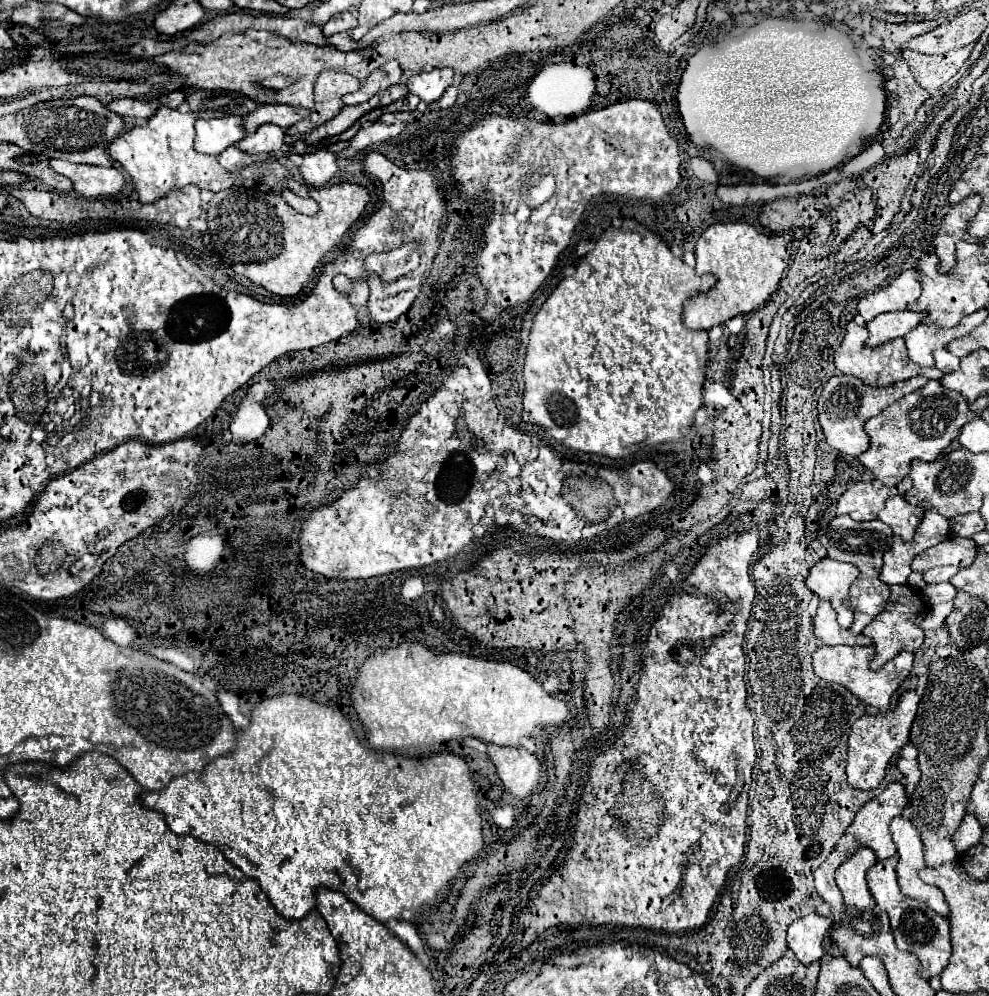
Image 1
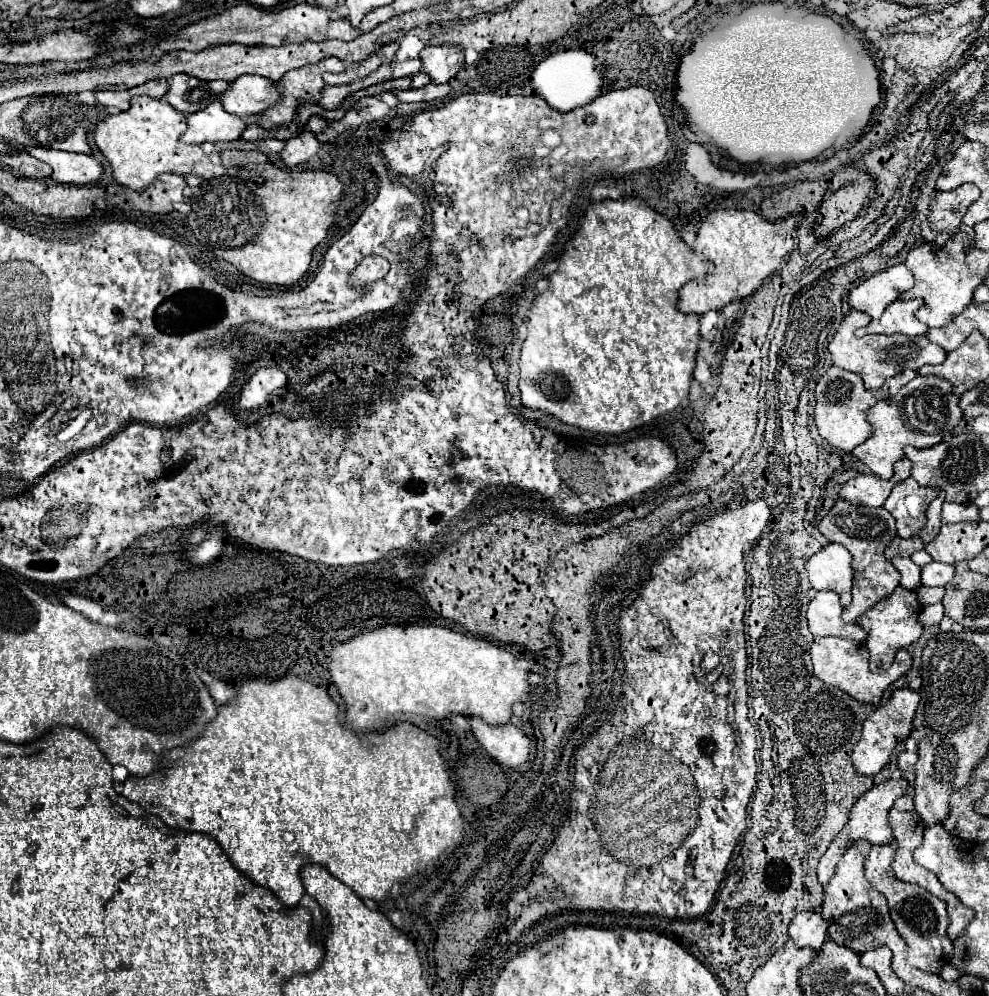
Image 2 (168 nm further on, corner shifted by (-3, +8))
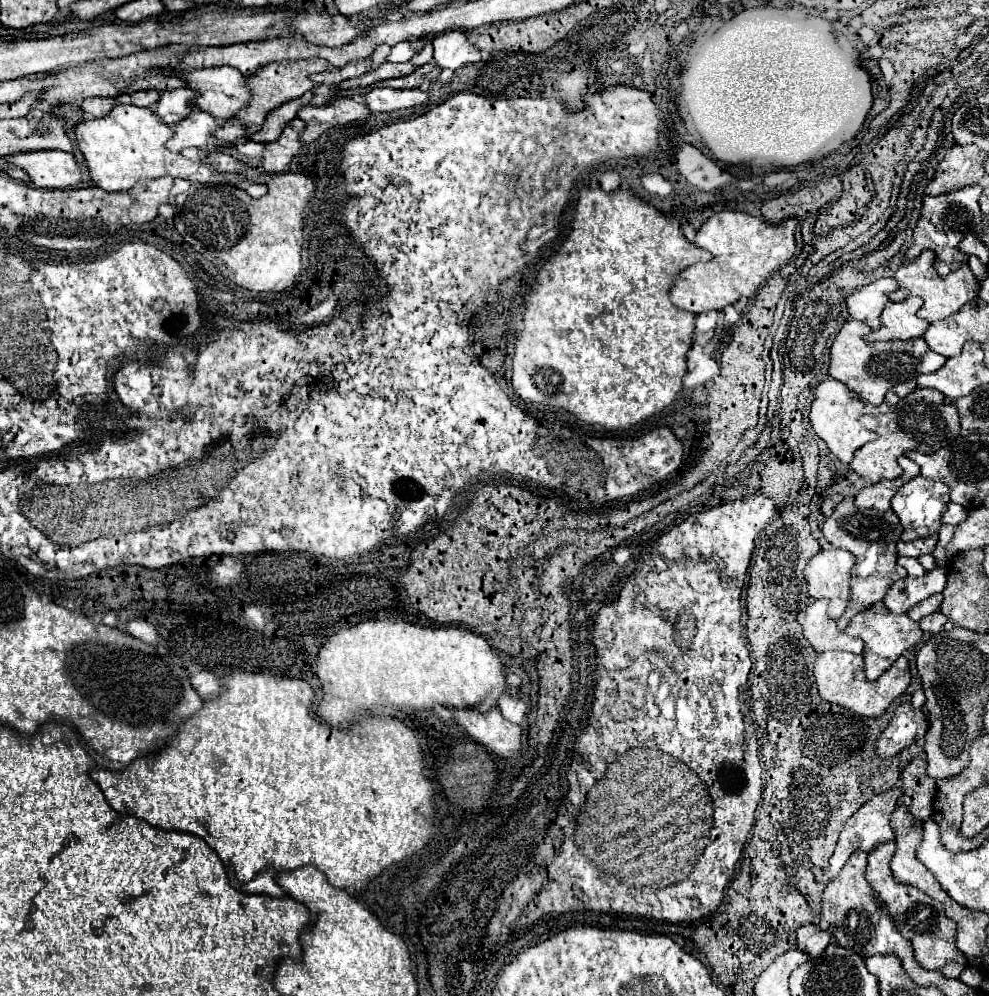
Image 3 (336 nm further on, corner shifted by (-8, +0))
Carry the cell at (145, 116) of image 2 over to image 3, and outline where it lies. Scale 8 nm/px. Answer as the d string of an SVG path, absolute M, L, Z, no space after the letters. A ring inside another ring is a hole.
M123 104L113 108L103 118L83 120L81 124L75 126L75 138L79 150L87 160L91 178L99 188L107 192L131 190L139 180L161 178L161 176L185 178L189 182L201 182L201 184L211 182L215 172L209 166L191 162L185 156L169 152L165 148L165 142L173 134L175 130L163 124L163 120L159 120L159 116L155 116L151 108L123 106Z

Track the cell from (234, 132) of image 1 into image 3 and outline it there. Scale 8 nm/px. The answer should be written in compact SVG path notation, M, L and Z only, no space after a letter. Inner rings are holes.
M191 112L185 120L175 124L175 136L165 144L171 152L181 152L183 148L203 148L207 142L215 142L215 130L221 128L221 122L207 112Z

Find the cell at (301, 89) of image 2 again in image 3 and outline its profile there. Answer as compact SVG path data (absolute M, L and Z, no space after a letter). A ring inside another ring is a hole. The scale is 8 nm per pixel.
M307 60L307 62L275 62L275 64L267 64L261 70L257 70L249 80L249 88L253 90L253 98L247 104L247 108L243 108L235 118L227 120L217 132L215 136L223 142L235 142L239 138L249 138L251 134L259 132L267 114L275 108L279 108L281 104L295 100L299 96L303 96L307 90L313 90L315 84L309 80L311 74L315 72L325 72L329 68L329 64L325 60Z

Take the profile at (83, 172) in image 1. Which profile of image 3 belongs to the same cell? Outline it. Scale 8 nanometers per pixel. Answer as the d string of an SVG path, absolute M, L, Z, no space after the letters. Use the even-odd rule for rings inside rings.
M59 150L21 152L5 156L5 160L25 168L33 180L33 186L39 188L49 188L49 190L77 188L83 176L75 156Z

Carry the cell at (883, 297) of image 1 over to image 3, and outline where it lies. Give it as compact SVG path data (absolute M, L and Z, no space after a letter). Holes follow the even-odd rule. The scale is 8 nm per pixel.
M879 278L871 282L869 286L857 290L847 298L847 308L853 318L865 322L871 326L871 330L877 330L881 320L881 312L889 302L889 294L897 290L897 280L895 278Z

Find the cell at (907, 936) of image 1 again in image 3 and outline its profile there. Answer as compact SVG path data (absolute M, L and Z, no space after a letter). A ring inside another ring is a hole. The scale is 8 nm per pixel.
M885 842L869 852L867 882L873 886L873 890L887 906L889 916L893 918L901 936L905 936L913 944L915 960L923 964L925 970L937 970L947 978L959 978L959 974L965 970L965 958L961 958L961 952L955 946L955 922L945 916L943 904L939 904L937 900L933 900L931 896L913 886L903 886L893 880L889 868L893 854L895 854L895 842Z

